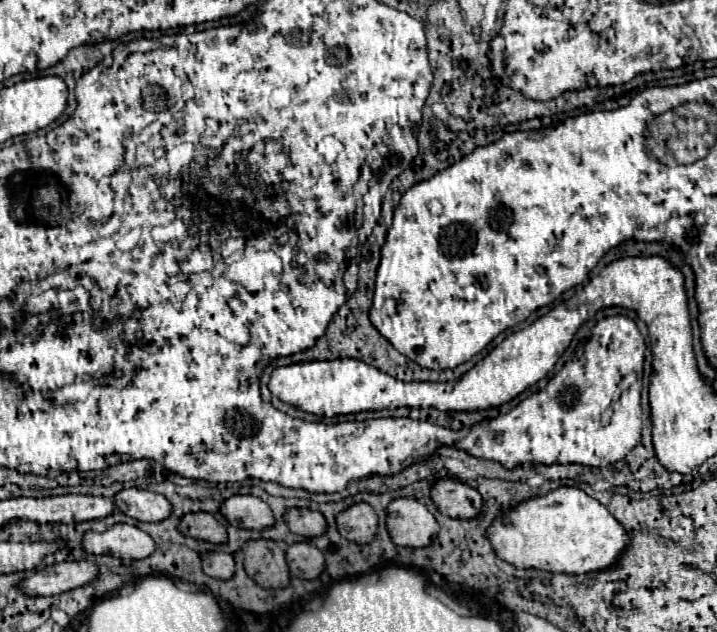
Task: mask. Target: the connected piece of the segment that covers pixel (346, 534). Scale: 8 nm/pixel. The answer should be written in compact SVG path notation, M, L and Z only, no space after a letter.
M357 502L337 514L337 530L343 538L351 542L367 544L377 532L377 514L369 504Z

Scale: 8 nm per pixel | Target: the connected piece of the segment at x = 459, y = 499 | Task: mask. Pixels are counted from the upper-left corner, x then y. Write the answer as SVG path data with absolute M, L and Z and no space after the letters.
M455 478L435 480L431 486L431 500L441 514L451 518L475 518L481 510L481 494Z

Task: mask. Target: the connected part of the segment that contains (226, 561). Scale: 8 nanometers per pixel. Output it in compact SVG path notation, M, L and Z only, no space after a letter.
M207 552L203 556L203 572L211 578L229 580L235 572L233 556L227 552Z

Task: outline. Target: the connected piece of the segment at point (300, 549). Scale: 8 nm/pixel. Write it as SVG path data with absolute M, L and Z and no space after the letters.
M295 542L285 552L291 576L313 580L323 572L323 554L309 542Z

